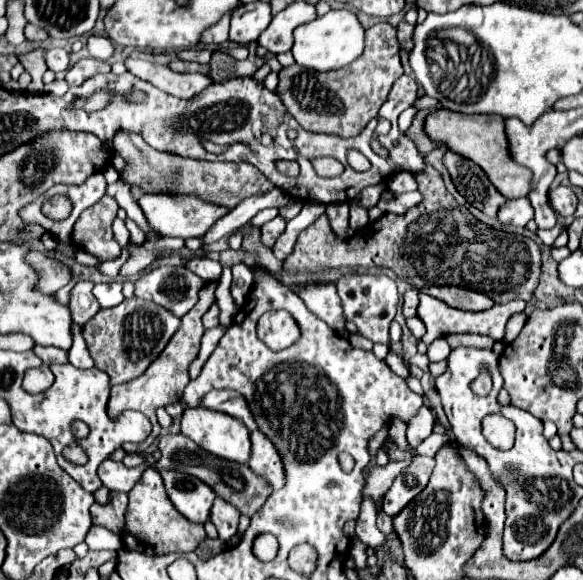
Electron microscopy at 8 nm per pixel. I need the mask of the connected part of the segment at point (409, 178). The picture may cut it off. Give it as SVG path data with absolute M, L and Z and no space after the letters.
M398 172L390 178L390 188L394 194L402 194L402 192L412 192L418 190L418 182L414 180L412 174L408 172Z

